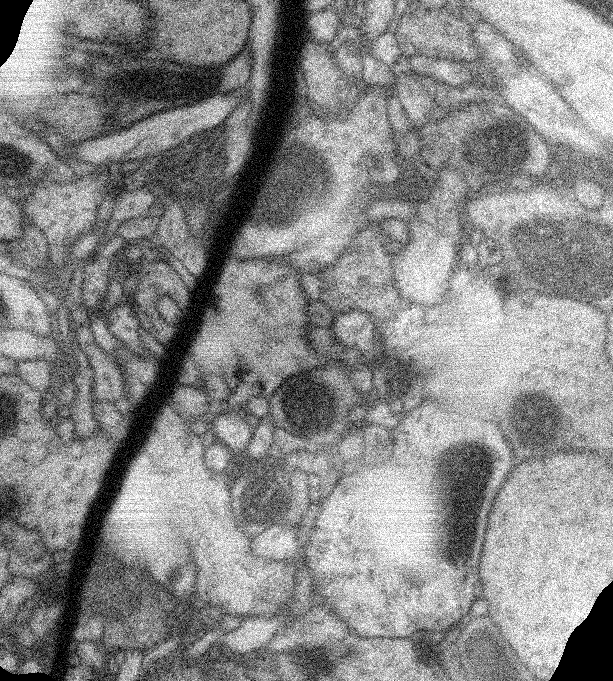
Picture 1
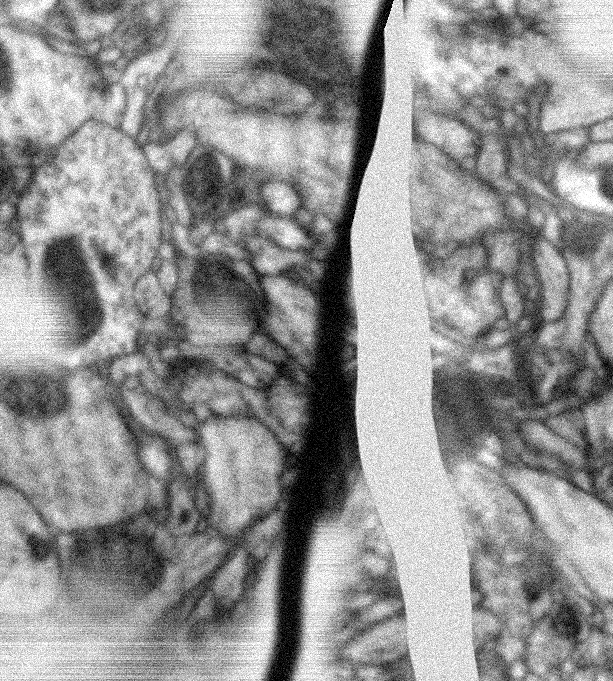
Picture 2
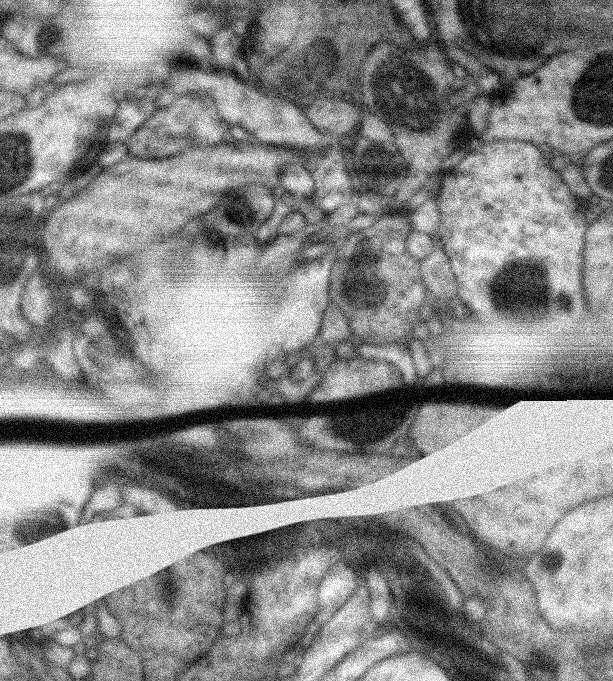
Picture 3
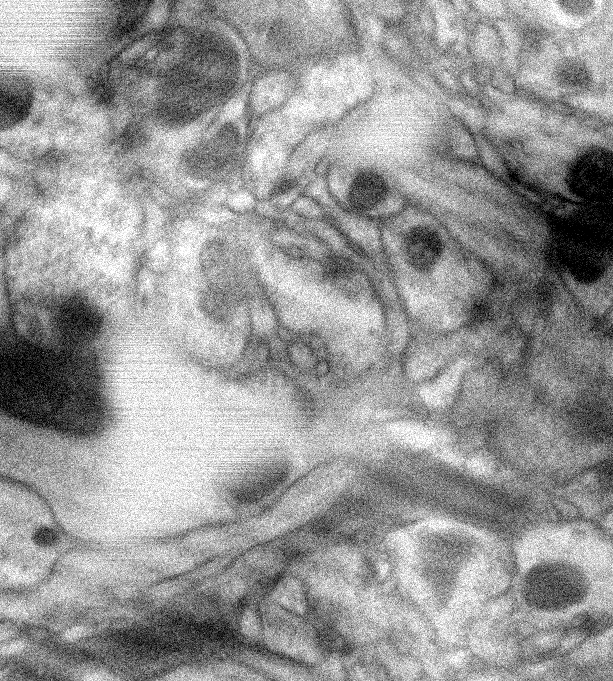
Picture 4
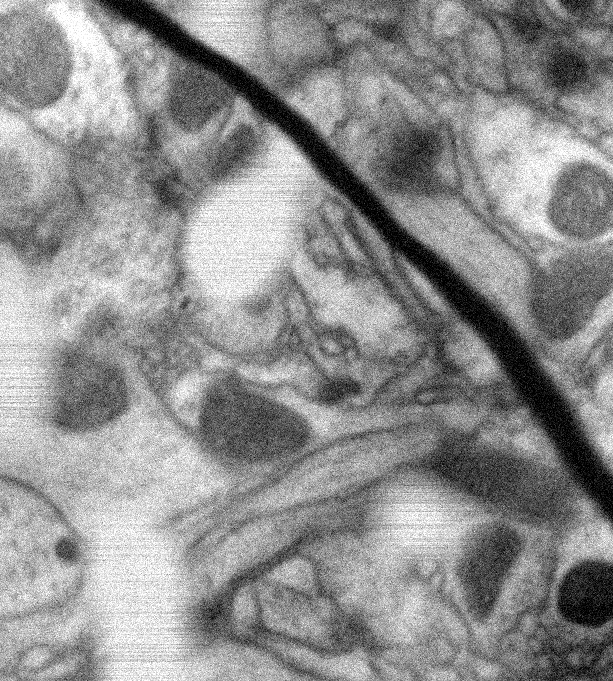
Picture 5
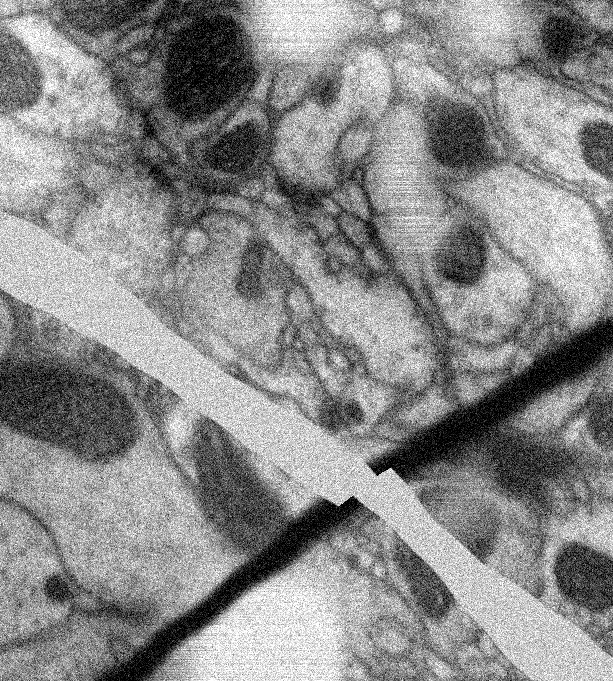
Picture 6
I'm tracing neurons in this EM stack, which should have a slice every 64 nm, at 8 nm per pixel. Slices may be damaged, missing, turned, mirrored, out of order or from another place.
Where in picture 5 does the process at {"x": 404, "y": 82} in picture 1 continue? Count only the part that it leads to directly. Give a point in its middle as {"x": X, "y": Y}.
{"x": 299, "y": 574}

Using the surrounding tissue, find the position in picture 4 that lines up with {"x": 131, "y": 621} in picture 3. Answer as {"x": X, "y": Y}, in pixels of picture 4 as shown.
{"x": 480, "y": 596}

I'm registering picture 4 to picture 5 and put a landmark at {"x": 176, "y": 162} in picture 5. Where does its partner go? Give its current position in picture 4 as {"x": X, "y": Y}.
{"x": 145, "y": 161}

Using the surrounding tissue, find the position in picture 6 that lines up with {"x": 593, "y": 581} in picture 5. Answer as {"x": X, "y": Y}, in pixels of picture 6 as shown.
{"x": 587, "y": 566}

